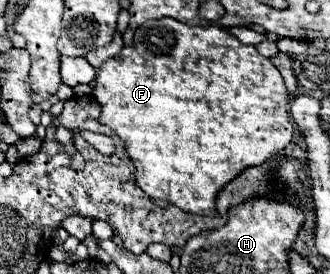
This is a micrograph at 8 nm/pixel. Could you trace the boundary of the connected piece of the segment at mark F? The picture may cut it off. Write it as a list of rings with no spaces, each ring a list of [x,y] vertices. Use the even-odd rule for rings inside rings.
[[[172,18],[146,20],[140,28],[136,28],[132,46],[124,46],[118,56],[106,60],[98,68],[96,80],[98,80],[98,84],[94,88],[94,98],[98,100],[98,104],[102,108],[100,124],[110,126],[120,136],[120,140],[126,144],[126,152],[136,166],[138,186],[144,190],[146,196],[150,196],[160,206],[174,204],[174,206],[182,208],[184,212],[192,212],[192,214],[200,214],[200,216],[216,216],[214,206],[216,206],[216,196],[222,190],[222,186],[226,186],[230,180],[234,180],[242,170],[246,170],[250,166],[264,164],[268,158],[282,152],[294,138],[294,122],[290,122],[288,94],[286,94],[286,86],[284,86],[280,72],[276,70],[276,66],[268,58],[260,56],[254,46],[240,44],[226,28],[188,26],[188,24],[172,20]]]

